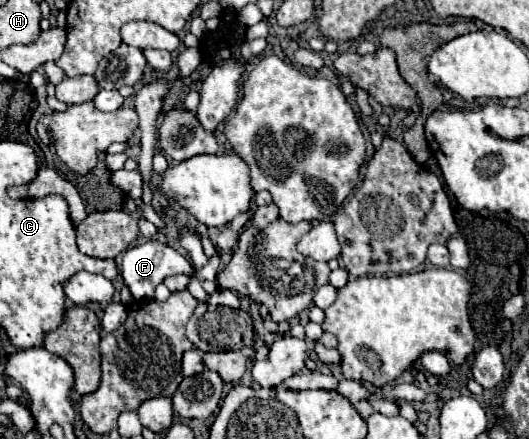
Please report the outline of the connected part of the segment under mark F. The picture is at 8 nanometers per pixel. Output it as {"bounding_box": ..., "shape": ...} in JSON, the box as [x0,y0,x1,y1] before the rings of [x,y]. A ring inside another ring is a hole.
{"bounding_box":[121,239,195,301],"shape":[[[149,239],[145,241],[143,245],[135,245],[135,247],[129,247],[123,255],[123,263],[121,263],[121,275],[123,275],[123,281],[125,285],[129,287],[131,295],[141,301],[141,299],[153,299],[153,291],[155,287],[169,275],[195,275],[195,269],[191,265],[191,261],[187,261],[179,251],[175,251],[171,245],[167,243],[161,243],[161,241],[155,241],[155,239]]]}

